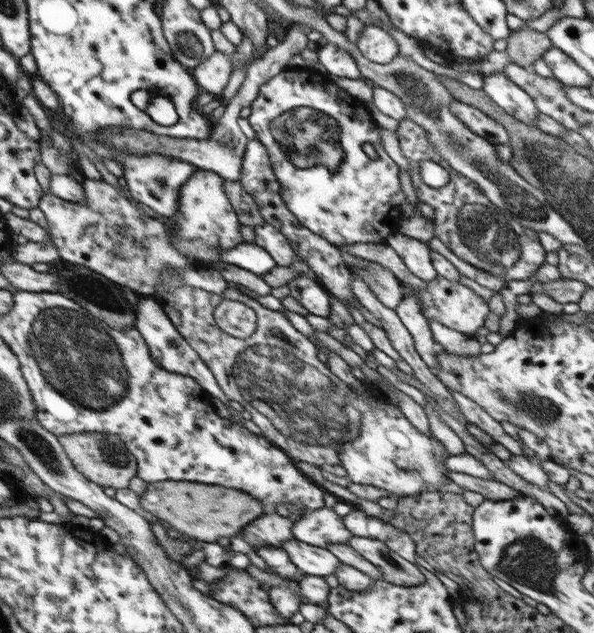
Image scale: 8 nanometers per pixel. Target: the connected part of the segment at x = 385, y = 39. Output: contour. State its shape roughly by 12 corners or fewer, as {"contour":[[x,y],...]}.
{"contour":[[378,26],[364,27],[356,46],[377,64],[398,56],[398,43]]}

